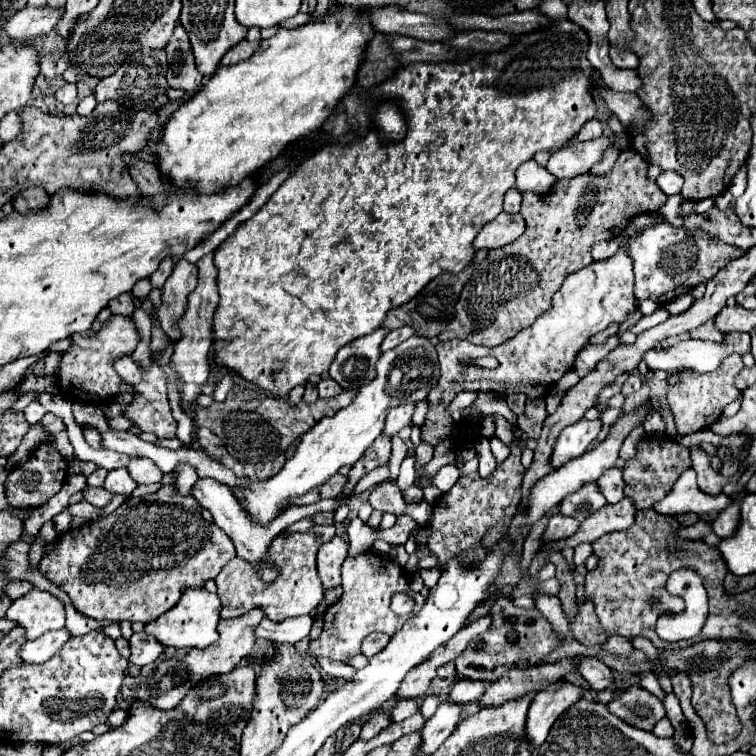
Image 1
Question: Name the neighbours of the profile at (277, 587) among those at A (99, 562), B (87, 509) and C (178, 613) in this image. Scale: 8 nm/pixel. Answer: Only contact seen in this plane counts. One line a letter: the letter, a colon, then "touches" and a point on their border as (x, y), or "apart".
A: touches (223, 566)
B: apart
C: touches (220, 604)

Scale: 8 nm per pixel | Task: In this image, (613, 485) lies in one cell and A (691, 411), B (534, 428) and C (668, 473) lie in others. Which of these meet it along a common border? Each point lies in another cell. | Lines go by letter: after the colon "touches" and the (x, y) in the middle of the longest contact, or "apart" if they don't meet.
A: apart
B: apart
C: touches (623, 479)

